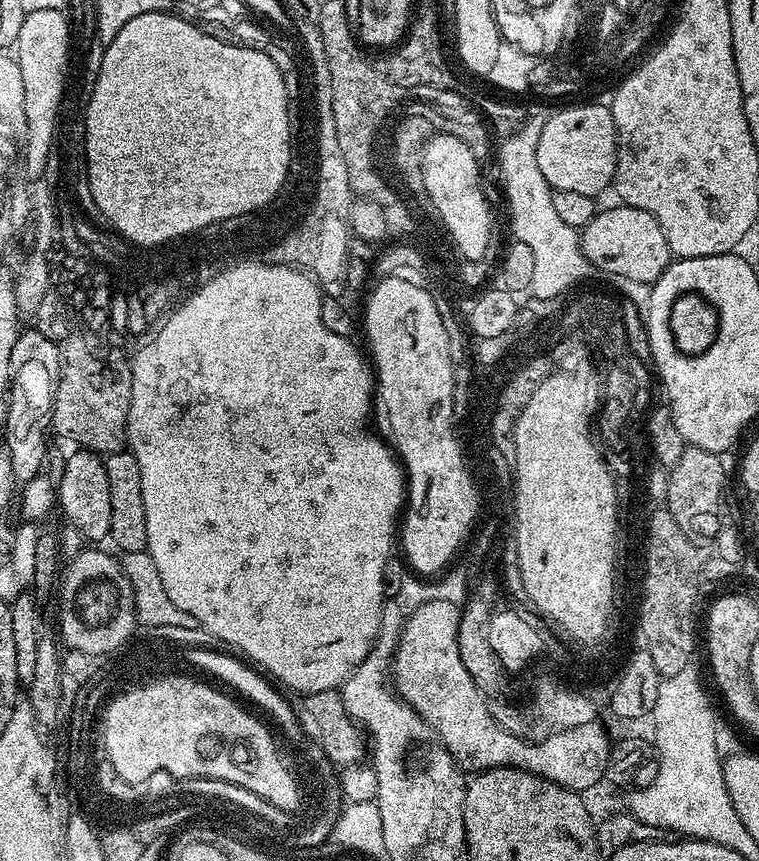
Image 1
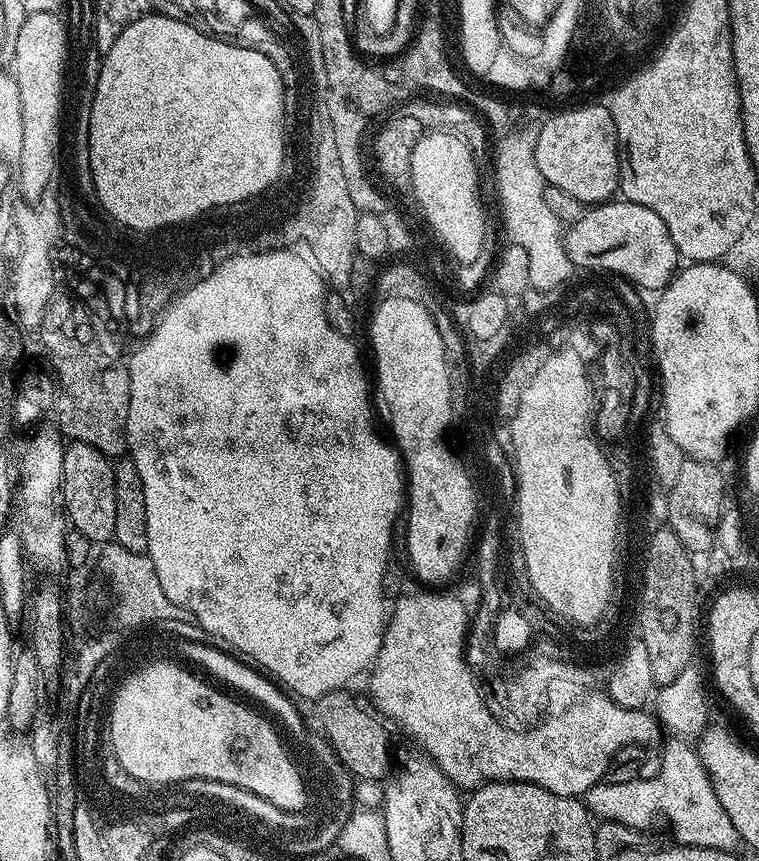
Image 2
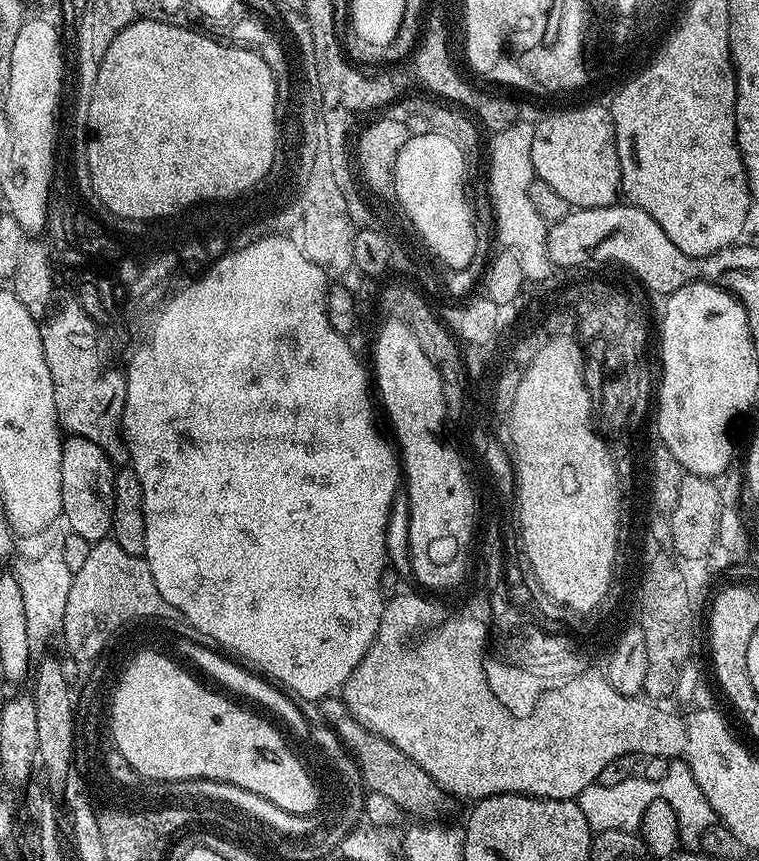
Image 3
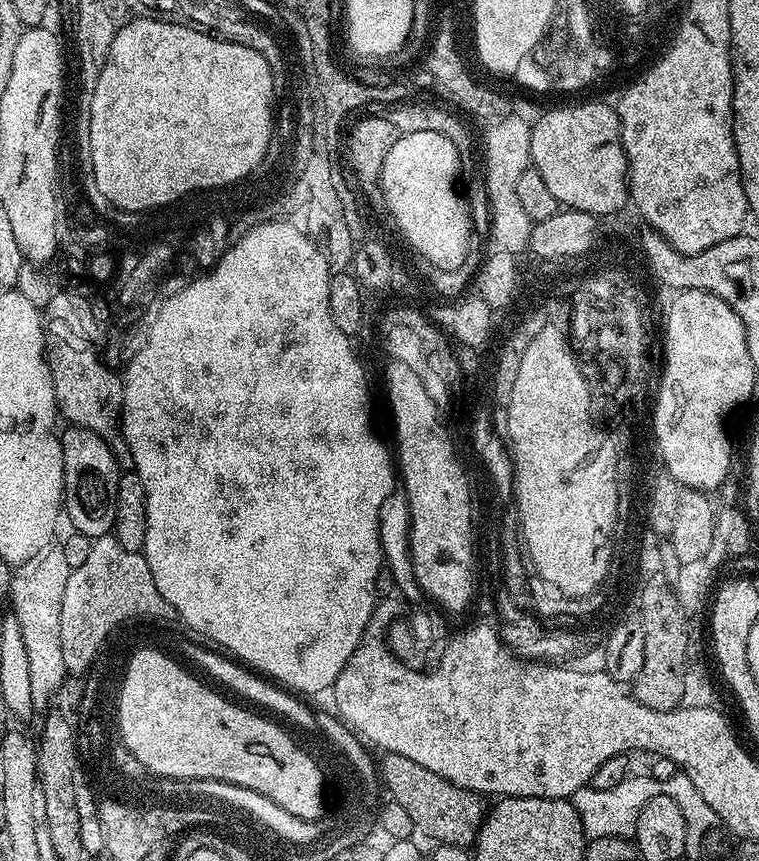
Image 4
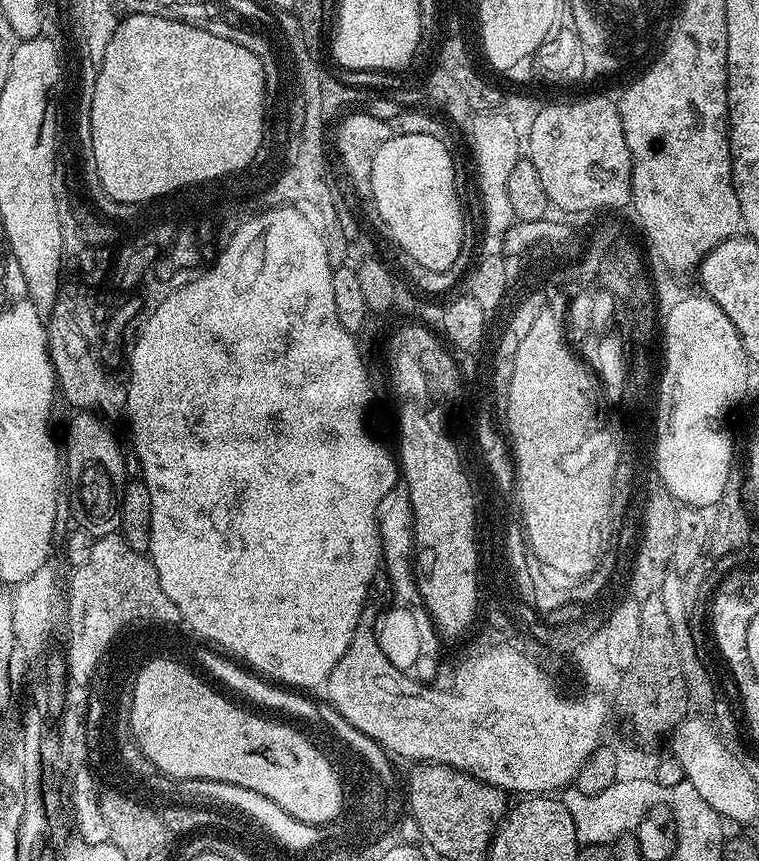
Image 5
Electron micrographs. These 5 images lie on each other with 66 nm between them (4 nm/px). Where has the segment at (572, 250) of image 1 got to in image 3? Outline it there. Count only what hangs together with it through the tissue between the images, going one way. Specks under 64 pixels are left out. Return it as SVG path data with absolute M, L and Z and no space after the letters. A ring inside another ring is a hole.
M512 128L496 140L496 148L487 150L488 192L492 195L494 222L500 225L500 234L507 244L512 244L514 254L522 261L522 268L532 273L553 275L554 265L548 257L548 225L534 208L530 194L529 143L532 128Z

